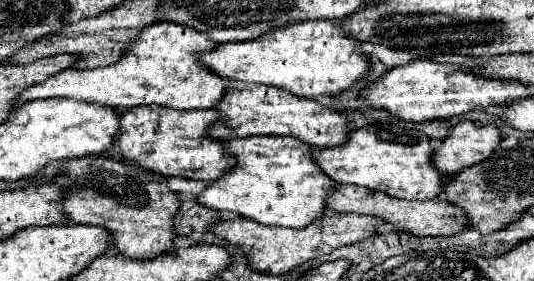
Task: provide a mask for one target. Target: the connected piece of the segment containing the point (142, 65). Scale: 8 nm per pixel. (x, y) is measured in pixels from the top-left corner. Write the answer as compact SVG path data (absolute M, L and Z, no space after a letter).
M161 22L145 28L137 42L131 46L125 56L111 66L95 70L77 70L69 68L51 76L41 84L35 84L19 96L23 102L39 98L77 98L85 102L107 104L111 108L135 108L135 106L169 106L177 110L211 110L217 108L219 100L227 92L227 84L217 76L209 66L201 62L205 52L211 52L219 42L211 40L195 28L187 28L175 22Z

